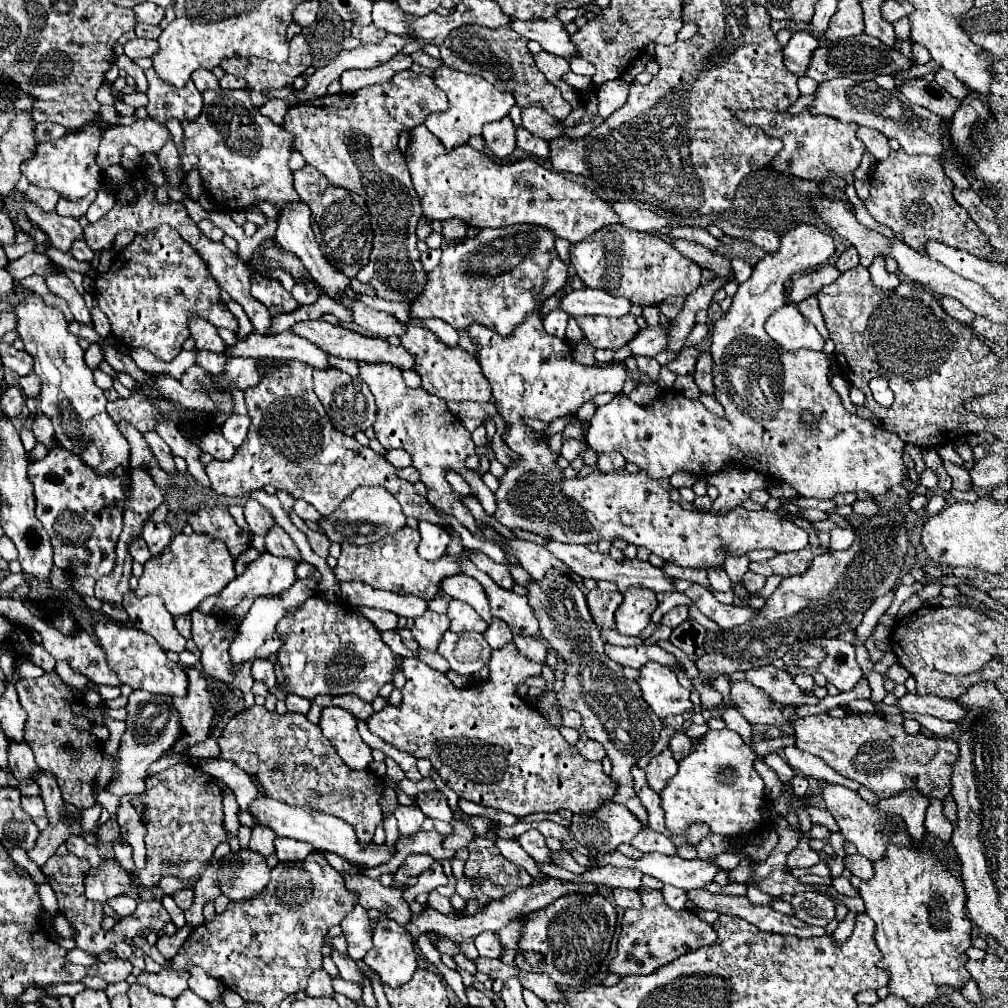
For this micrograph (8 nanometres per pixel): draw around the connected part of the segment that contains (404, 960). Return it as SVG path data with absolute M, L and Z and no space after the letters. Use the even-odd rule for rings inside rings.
M381 918L373 930L373 948L365 954L367 964L381 980L391 988L399 988L409 982L417 970L417 948L411 934L389 918Z

